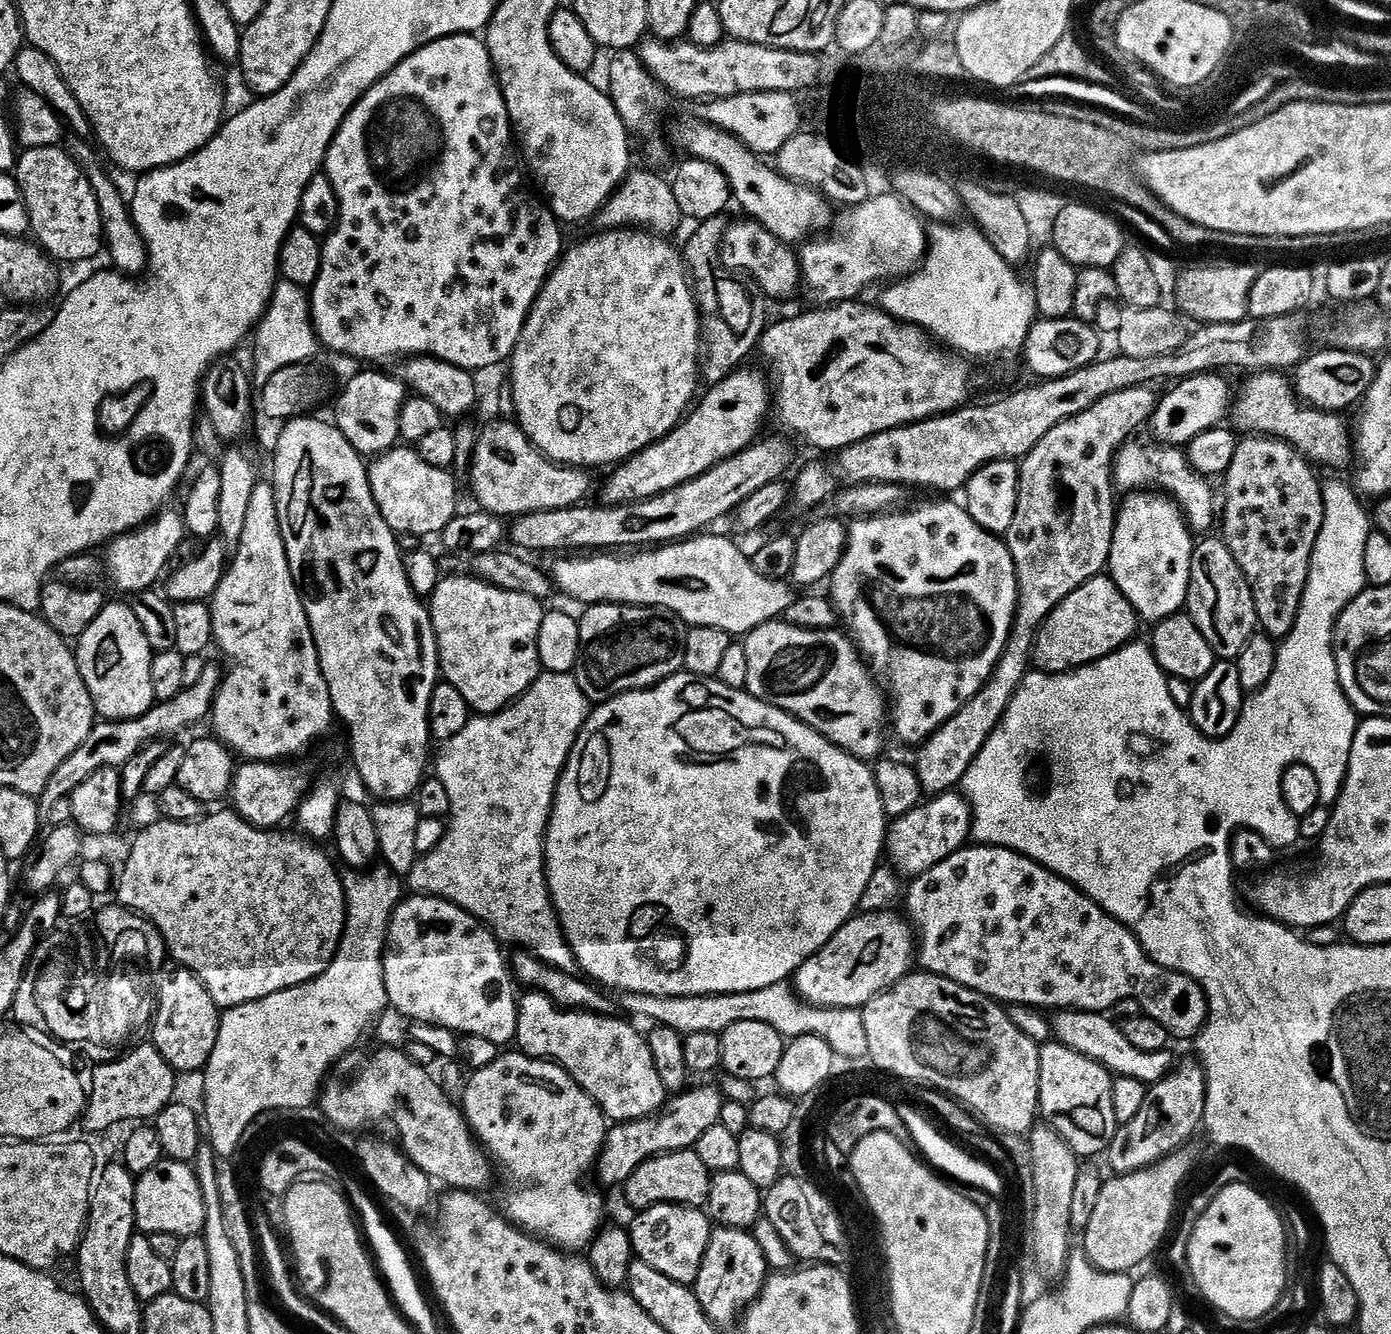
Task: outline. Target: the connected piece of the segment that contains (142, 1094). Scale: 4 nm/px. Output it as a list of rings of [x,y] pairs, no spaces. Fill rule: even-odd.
[[[148,1042],[134,1049],[129,1056],[113,1064],[104,1064],[97,1070],[92,1084],[90,1080],[90,1103],[86,1108],[86,1120],[96,1128],[120,1124],[123,1120],[151,1121],[173,1103],[177,1083],[178,1073],[168,1064],[155,1043]]]

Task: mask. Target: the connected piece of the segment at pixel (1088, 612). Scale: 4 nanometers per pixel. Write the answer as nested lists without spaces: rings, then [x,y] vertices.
[[[1107,575],[1096,576],[1074,594],[1070,594],[1049,614],[1036,637],[1034,660],[1043,671],[1059,674],[1106,658],[1125,645],[1133,643],[1138,623],[1137,612]]]

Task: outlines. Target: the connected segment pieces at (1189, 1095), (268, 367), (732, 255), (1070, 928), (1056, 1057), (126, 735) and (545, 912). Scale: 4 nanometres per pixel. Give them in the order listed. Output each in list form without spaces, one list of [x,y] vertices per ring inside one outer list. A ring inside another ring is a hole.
[[[1188,1060],[1185,1064],[1177,1063],[1171,1074],[1149,1087],[1148,1098],[1138,1112],[1138,1118],[1134,1118],[1134,1122],[1130,1122],[1123,1129],[1120,1153],[1116,1156],[1117,1173],[1148,1168],[1167,1158],[1172,1152],[1183,1149],[1189,1143],[1187,1140],[1196,1131],[1201,1131],[1208,1097],[1208,1082],[1204,1068],[1193,1060]]]
[[[282,282],[277,285],[272,303],[258,325],[259,332],[260,338],[256,342],[258,360],[255,375],[260,375],[260,378],[272,376],[276,371],[282,371],[286,367],[307,365],[307,360],[314,359],[316,351],[321,351],[322,348],[316,335],[316,325],[312,320],[309,293],[296,284]]]
[[[743,218],[728,228],[724,244],[720,248],[720,259],[725,268],[733,273],[745,272],[756,279],[756,284],[772,300],[792,300],[802,288],[802,273],[797,253],[766,230],[757,220]]]
[[[991,846],[961,848],[941,864],[935,864],[930,871],[915,877],[907,889],[906,904],[907,900],[909,912],[907,915],[918,925],[918,960],[919,963],[920,960],[924,963],[921,964],[923,971],[933,972],[936,976],[945,976],[946,979],[958,982],[970,990],[981,992],[989,1000],[995,1000],[1001,1005],[1026,1004],[1037,1010],[1052,1008],[1051,1010],[1107,1013],[1123,1000],[1136,997],[1143,1004],[1143,1011],[1147,1016],[1157,1020],[1168,1031],[1169,1037],[1173,1041],[1195,1041],[1196,1037],[1204,1031],[1204,1026],[1210,1019],[1210,997],[1197,980],[1191,980],[1181,972],[1169,972],[1168,969],[1155,964],[1144,952],[1144,947],[1140,944],[1137,936],[1125,924],[1103,912],[1085,892],[1075,888],[1070,881],[1064,880],[1061,876],[1056,876],[1049,868],[1043,868],[1028,856],[1018,854],[1009,848],[993,848]]]
[[[1049,1042],[1041,1047],[1040,1112],[1077,1157],[1096,1156],[1117,1143],[1113,1083],[1113,1073],[1107,1068],[1064,1044]]]
[[[212,660],[207,661],[203,668],[203,676],[197,685],[185,688],[177,698],[159,701],[146,715],[138,719],[98,722],[87,736],[86,742],[70,758],[66,758],[66,761],[62,762],[50,776],[46,790],[38,798],[41,817],[48,817],[58,803],[71,797],[72,793],[97,771],[103,768],[121,769],[149,743],[172,736],[175,732],[180,732],[204,718],[206,720],[215,704],[215,694],[223,680],[223,673],[223,669],[218,669]]]
[[[544,672],[540,679],[537,680],[536,683],[533,684],[532,687],[529,688],[528,691],[525,692],[519,700],[515,701],[514,706],[505,708],[504,711],[499,714],[473,715],[470,721],[472,727],[471,730],[463,732],[462,734],[454,734],[454,738],[443,741],[441,748],[444,749],[441,750],[440,757],[438,757],[437,760],[435,757],[434,760],[434,776],[435,779],[438,779],[442,782],[442,786],[446,786],[446,794],[450,794],[450,804],[452,806],[452,810],[450,813],[450,819],[446,824],[446,831],[444,833],[444,837],[442,838],[442,842],[432,852],[427,853],[427,855],[423,857],[422,868],[424,864],[424,877],[422,877],[420,880],[421,886],[424,887],[421,889],[423,889],[425,893],[431,894],[433,896],[441,896],[443,900],[448,900],[451,904],[457,904],[459,908],[466,910],[470,915],[476,917],[477,920],[481,920],[483,924],[488,925],[488,927],[496,933],[497,937],[499,937],[501,941],[507,942],[507,940],[509,940],[509,942],[512,944],[521,944],[521,946],[524,947],[524,950],[527,950],[529,953],[531,953],[531,955],[535,956],[536,959],[541,960],[541,962],[544,964],[549,964],[552,968],[557,968],[557,970],[565,974],[575,973],[577,971],[578,965],[576,963],[576,956],[572,952],[572,947],[568,944],[568,940],[564,936],[564,927],[560,924],[560,918],[556,914],[550,891],[548,889],[548,877],[546,875],[546,833],[548,831],[548,822],[552,818],[552,804],[556,800],[556,788],[560,785],[560,776],[564,772],[565,764],[568,763],[568,760],[574,754],[574,749],[577,747],[578,741],[580,739],[580,732],[583,730],[584,724],[588,721],[590,715],[590,701],[587,691],[585,691],[585,689],[582,687],[582,684],[580,688],[579,682],[575,680],[576,678],[577,677],[575,675],[569,674],[567,672]]]

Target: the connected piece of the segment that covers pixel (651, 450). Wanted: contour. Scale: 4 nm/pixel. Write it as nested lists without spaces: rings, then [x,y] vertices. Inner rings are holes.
[[[744,366],[731,372],[721,384],[711,385],[707,390],[704,401],[702,396],[695,405],[696,414],[692,418],[685,419],[669,436],[644,448],[613,471],[616,473],[604,484],[605,505],[635,504],[637,500],[654,498],[666,490],[674,490],[674,486],[682,486],[706,474],[706,470],[715,464],[737,456],[757,443],[759,436],[756,435],[774,400],[770,384],[768,388],[763,374],[751,372],[748,366]]]

